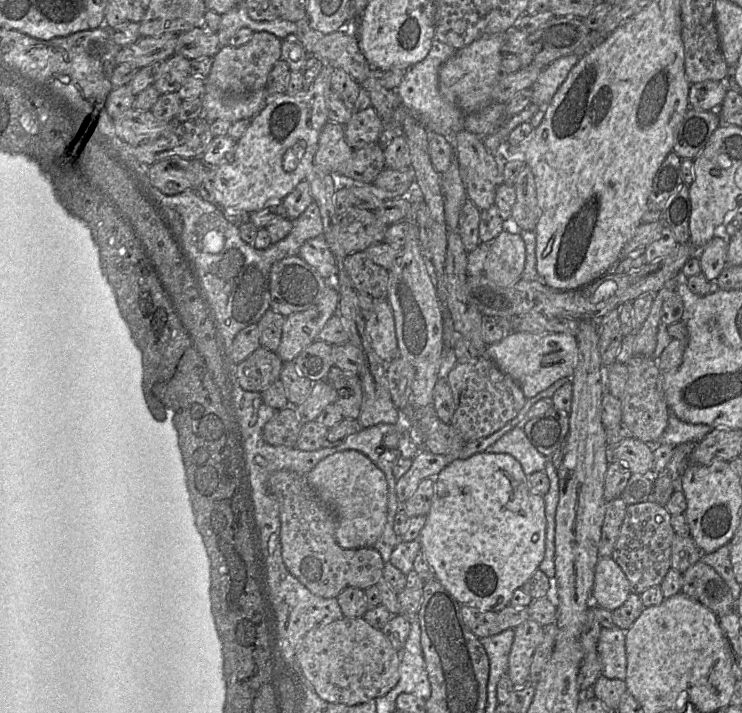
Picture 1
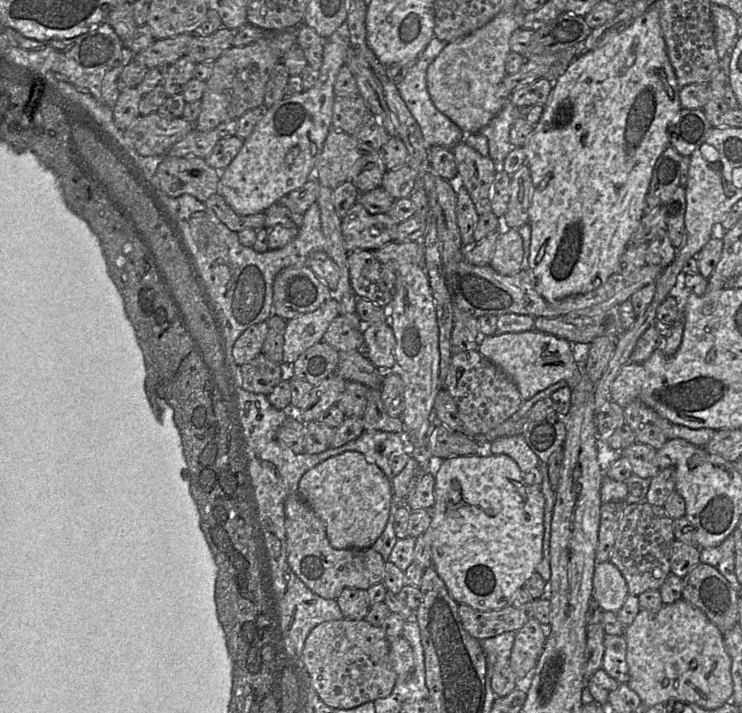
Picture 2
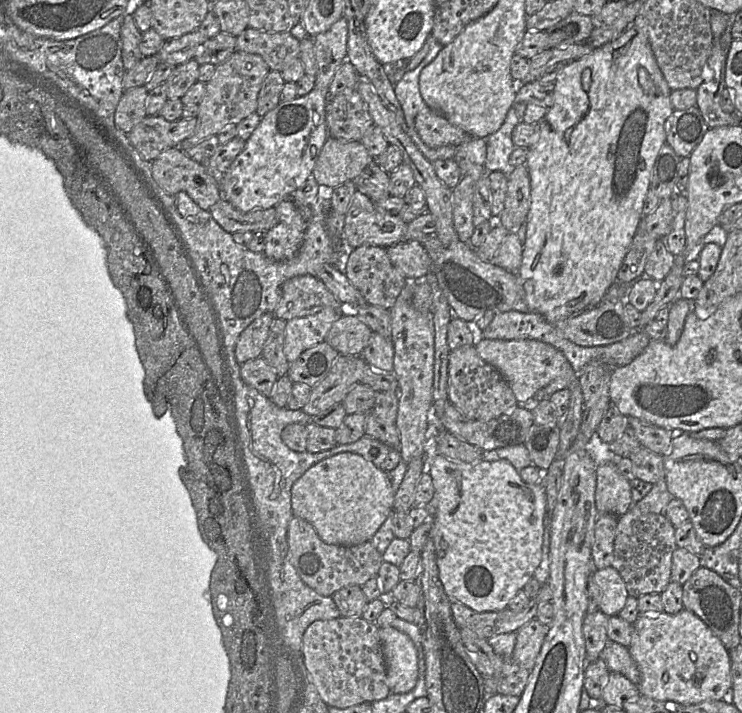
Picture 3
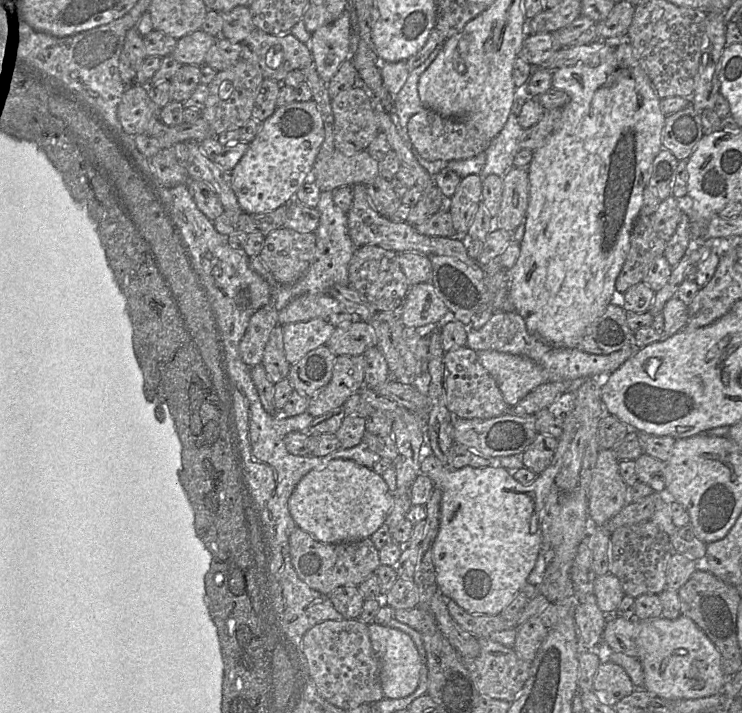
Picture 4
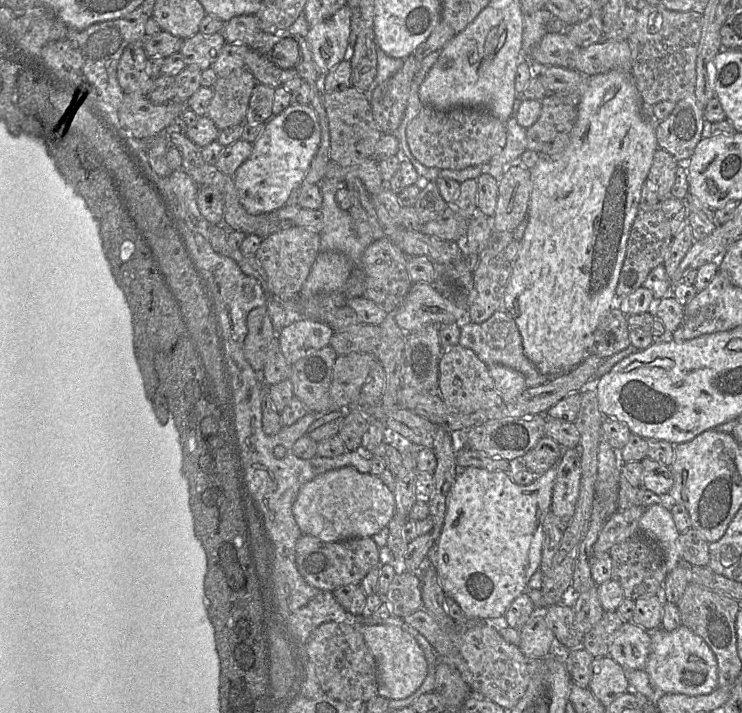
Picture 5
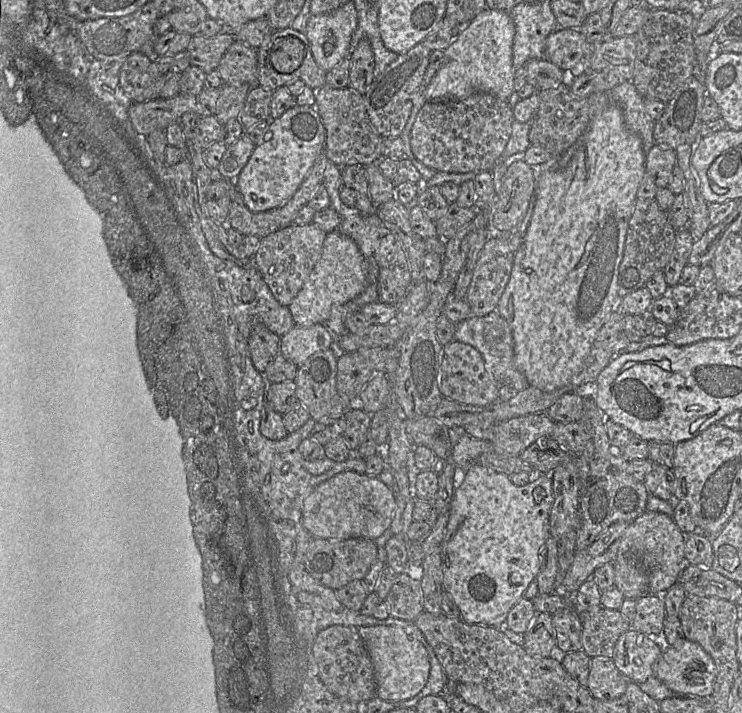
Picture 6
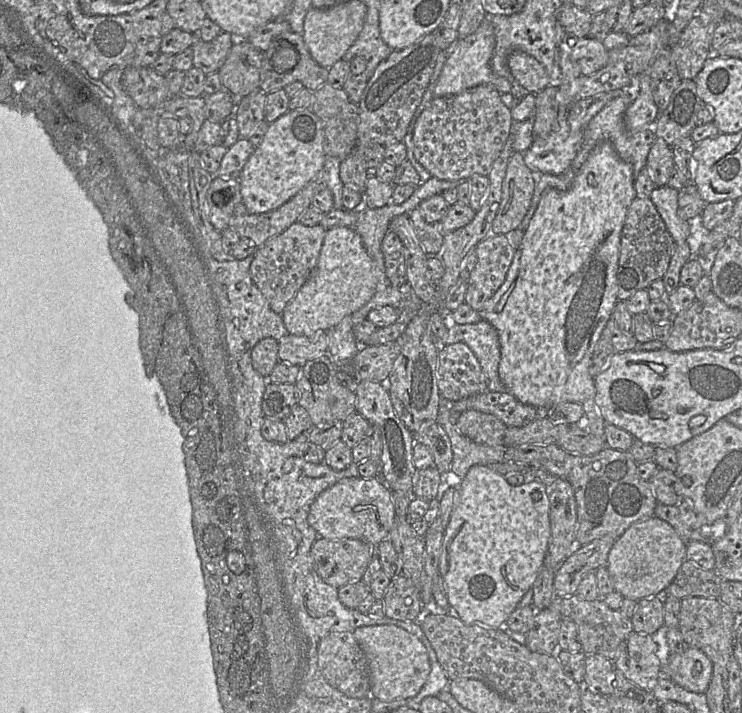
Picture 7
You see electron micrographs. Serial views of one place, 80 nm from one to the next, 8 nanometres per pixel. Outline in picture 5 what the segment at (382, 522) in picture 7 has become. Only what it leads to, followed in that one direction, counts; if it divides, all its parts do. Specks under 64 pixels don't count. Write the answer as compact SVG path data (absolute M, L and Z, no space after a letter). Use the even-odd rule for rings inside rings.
M353 467L327 471L305 483L293 505L294 518L302 534L323 542L368 538L378 533L396 513L393 492L378 476L361 473Z

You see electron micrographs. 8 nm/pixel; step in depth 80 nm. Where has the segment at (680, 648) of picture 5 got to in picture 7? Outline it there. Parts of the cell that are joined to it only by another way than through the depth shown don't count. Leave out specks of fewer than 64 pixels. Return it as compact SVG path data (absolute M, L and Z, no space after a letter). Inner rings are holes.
M687 647L681 654L669 654L662 667L662 676L694 693L706 693L713 667L708 656L701 650Z

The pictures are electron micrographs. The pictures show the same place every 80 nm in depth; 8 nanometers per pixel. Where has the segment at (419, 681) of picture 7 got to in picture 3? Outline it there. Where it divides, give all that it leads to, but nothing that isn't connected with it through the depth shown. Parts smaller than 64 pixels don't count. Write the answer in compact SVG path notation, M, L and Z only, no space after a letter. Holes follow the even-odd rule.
M393 626L379 628L386 661L387 685L393 693L407 693L418 680L418 654L411 638Z

